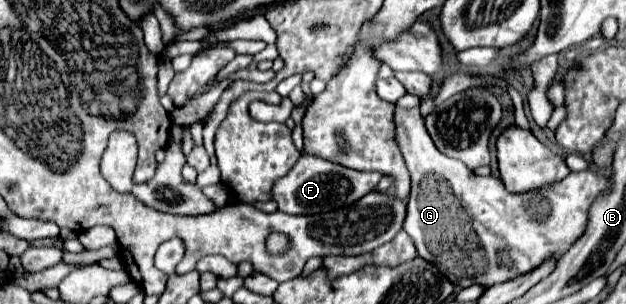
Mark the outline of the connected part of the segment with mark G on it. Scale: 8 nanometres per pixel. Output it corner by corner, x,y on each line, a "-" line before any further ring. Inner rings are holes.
395,109
395,125
397,125
397,143
405,157
405,163
411,173
411,195
407,203
407,217
403,223
405,233
415,241
417,253
433,263
447,279
451,279
457,287
469,285
485,285
491,287
495,283
503,283
507,279
519,277
535,267
539,267
547,257
561,257
571,243
585,231
587,209
593,199
609,187
609,179
597,171
579,171
569,173
555,187
547,187
545,191
529,191
523,195
507,193
505,185
495,177
479,177
469,167
465,167
457,159
445,157
433,145
427,129
423,127
423,119
419,109

